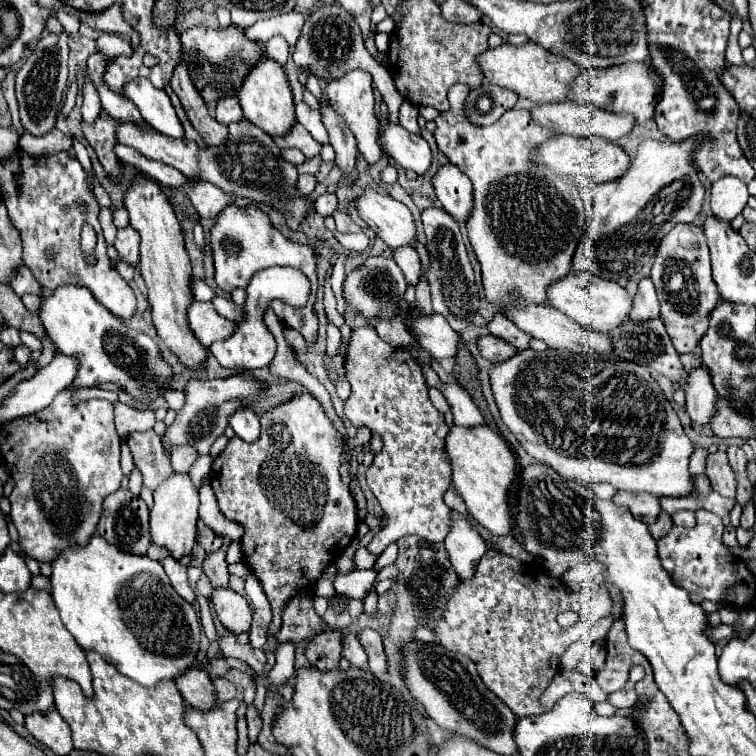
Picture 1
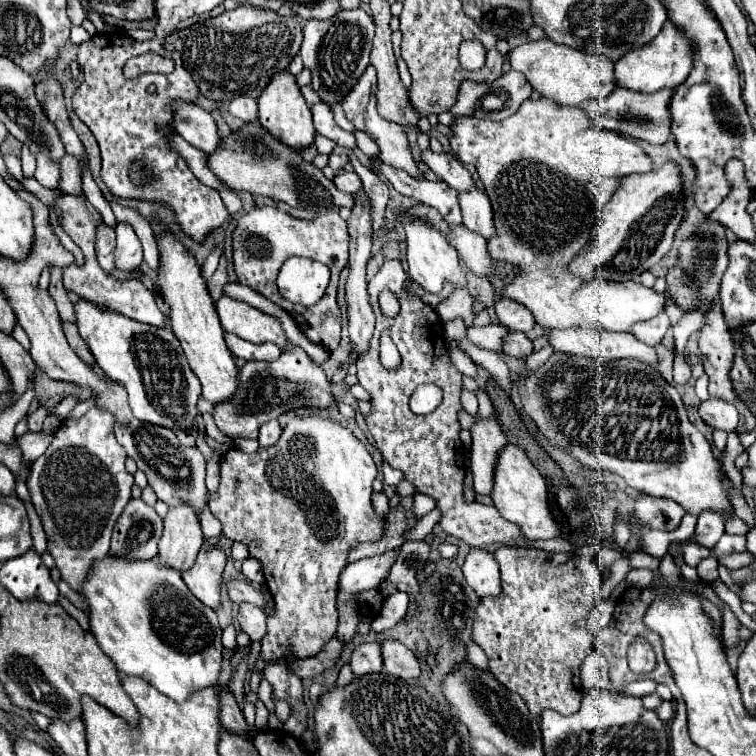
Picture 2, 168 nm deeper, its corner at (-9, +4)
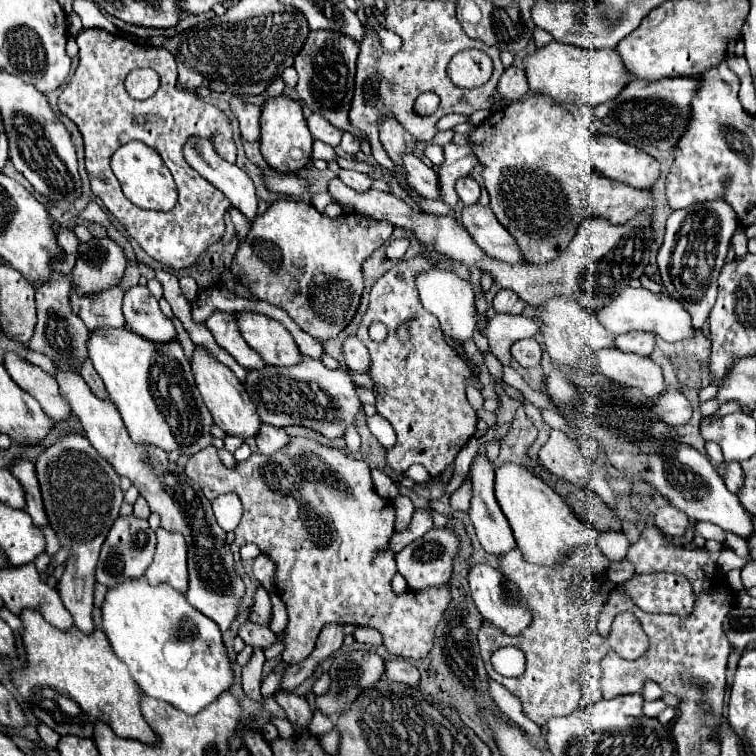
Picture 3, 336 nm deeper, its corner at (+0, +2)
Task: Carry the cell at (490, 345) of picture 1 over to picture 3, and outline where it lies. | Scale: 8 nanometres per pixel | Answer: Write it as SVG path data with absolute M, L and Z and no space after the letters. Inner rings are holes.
M521 339L511 345L511 357L521 367L537 367L541 361L541 345L535 339Z

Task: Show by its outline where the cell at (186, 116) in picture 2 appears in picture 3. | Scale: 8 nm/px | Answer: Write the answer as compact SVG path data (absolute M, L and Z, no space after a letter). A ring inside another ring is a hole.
M191 139L185 145L185 159L187 163L201 171L217 189L225 193L227 199L231 199L231 205L239 209L247 219L257 217L257 195L255 185L249 179L249 175L239 169L233 163L223 161L205 139Z

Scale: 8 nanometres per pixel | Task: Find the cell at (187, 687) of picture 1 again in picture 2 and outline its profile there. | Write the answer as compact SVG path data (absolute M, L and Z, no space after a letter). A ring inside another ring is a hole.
M216 685L218 689L218 703L220 703L220 723L224 729L232 731L232 733L238 733L242 737L246 737L246 731L248 731L248 725L244 721L244 715L234 699L234 695L230 693L228 685Z

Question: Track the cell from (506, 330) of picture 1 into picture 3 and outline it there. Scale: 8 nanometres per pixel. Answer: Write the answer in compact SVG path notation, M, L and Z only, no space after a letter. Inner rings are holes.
M501 289L493 299L493 307L495 307L497 313L513 313L513 315L517 315L517 313L521 313L525 309L525 305L527 303L511 289Z

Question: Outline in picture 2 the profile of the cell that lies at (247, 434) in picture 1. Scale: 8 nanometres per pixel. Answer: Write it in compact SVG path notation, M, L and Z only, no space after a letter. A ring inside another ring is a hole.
M272 419L272 421L264 423L264 425L260 425L258 441L260 441L260 445L262 445L262 447L266 447L266 445L274 445L274 441L278 441L280 433L282 433L280 423L278 423L276 419Z

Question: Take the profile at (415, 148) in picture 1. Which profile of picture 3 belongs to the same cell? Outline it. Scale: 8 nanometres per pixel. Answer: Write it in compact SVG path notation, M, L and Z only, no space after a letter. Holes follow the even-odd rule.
M461 177L461 179L457 181L455 189L457 189L459 199L461 199L467 207L469 207L469 205L475 205L475 203L479 201L479 197L481 197L481 185L479 185L475 179L471 179L471 177Z

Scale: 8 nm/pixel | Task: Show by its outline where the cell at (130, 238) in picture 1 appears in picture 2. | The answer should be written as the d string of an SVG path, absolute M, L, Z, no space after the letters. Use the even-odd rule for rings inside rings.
M118 223L116 227L116 267L130 271L134 267L140 267L142 263L142 245L134 233L134 229L128 223Z

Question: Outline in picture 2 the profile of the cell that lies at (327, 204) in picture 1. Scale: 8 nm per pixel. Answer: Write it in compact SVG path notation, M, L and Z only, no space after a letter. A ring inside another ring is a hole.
M344 171L344 173L336 175L334 185L342 193L354 193L354 191L358 191L362 187L362 183L360 183L360 179L358 179L358 175L354 171Z

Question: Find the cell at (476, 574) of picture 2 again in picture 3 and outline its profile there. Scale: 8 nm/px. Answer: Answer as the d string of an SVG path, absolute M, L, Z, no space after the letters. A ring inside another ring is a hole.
M473 565L469 573L469 589L481 617L497 629L505 631L505 635L521 635L533 623L533 615L525 605L521 591L499 569L493 569L489 565Z

